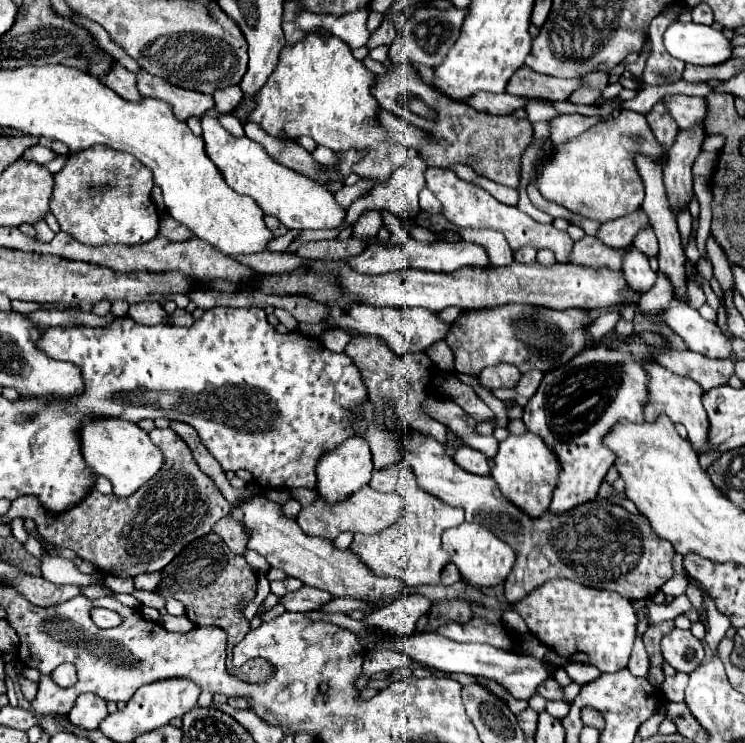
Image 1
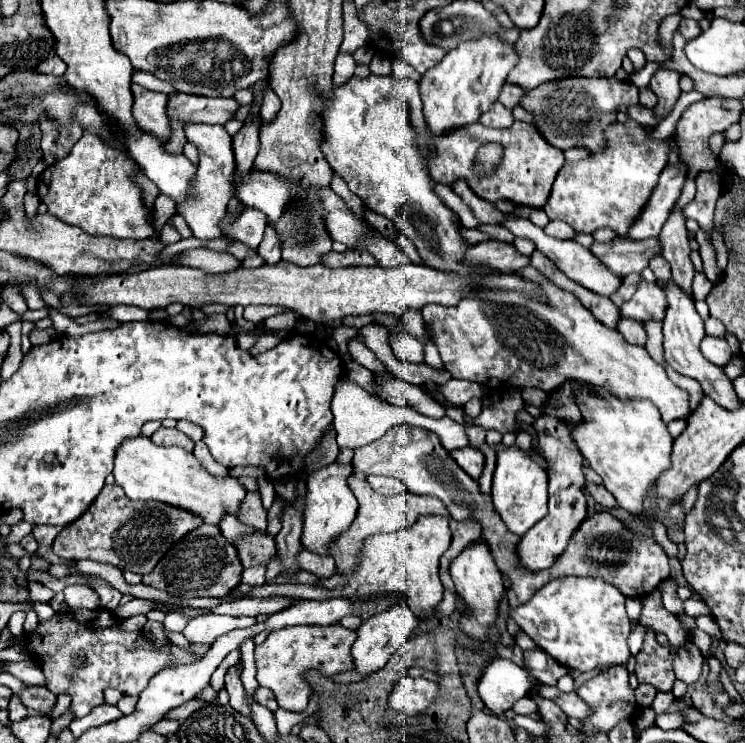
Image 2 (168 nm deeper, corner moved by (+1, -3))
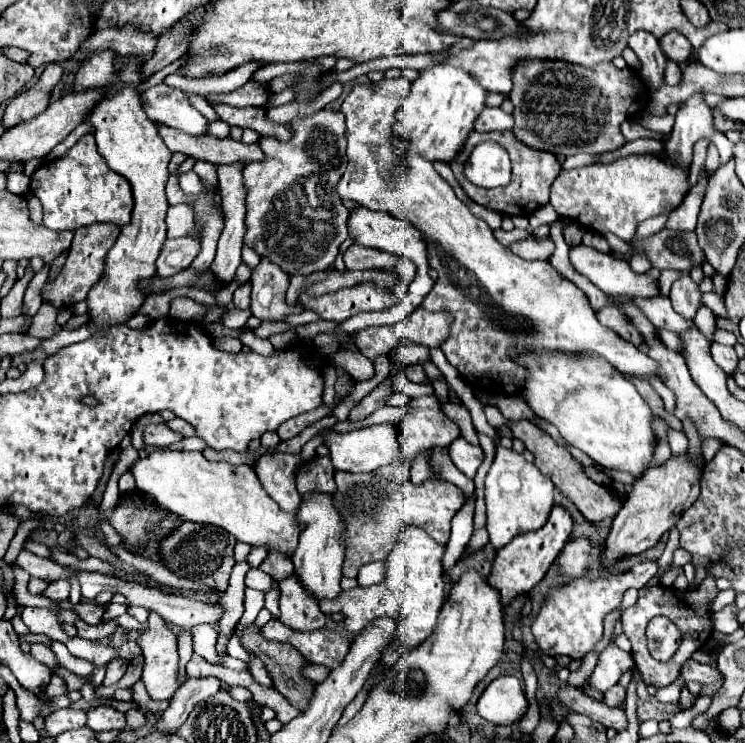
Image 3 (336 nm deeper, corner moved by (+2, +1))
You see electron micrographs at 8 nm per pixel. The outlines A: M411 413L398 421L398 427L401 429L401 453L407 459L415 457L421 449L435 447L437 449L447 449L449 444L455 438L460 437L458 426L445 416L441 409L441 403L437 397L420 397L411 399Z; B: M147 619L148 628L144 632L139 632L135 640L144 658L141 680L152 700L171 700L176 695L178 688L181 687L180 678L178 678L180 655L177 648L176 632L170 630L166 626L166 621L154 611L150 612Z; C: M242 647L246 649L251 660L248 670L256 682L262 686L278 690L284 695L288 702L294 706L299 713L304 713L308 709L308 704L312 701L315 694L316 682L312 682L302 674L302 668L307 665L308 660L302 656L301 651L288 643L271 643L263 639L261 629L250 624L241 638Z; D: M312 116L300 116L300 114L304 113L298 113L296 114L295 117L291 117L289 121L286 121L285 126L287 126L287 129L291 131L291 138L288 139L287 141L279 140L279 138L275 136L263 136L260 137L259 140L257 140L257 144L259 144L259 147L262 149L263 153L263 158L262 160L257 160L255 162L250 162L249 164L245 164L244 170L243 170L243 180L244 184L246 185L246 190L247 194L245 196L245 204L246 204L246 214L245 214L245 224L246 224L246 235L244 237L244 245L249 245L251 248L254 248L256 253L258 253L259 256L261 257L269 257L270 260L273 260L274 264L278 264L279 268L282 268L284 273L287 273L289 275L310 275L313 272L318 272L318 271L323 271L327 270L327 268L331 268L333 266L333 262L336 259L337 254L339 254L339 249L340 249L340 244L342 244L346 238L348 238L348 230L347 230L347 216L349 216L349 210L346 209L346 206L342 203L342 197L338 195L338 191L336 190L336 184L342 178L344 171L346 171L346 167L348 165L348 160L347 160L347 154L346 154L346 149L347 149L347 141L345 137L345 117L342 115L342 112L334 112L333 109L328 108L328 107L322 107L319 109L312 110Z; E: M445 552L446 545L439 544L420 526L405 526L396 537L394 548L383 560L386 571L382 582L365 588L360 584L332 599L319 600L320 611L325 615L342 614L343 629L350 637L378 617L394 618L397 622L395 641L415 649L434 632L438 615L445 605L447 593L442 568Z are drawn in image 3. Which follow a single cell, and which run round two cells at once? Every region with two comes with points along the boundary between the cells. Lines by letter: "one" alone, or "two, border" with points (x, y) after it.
A: one
B: one
C: two, border (247, 652), (250, 650), (261, 660), (274, 686)
D: one
E: one

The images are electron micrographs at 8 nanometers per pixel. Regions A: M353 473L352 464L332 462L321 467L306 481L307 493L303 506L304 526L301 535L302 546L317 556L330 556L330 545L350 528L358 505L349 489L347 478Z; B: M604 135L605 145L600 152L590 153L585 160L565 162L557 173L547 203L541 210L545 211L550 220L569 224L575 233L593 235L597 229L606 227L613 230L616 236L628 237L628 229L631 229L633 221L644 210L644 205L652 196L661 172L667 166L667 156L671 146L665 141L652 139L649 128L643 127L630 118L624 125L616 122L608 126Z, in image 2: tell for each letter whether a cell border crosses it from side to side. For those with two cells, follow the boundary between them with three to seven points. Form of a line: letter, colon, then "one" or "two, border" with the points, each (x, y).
A: one
B: one

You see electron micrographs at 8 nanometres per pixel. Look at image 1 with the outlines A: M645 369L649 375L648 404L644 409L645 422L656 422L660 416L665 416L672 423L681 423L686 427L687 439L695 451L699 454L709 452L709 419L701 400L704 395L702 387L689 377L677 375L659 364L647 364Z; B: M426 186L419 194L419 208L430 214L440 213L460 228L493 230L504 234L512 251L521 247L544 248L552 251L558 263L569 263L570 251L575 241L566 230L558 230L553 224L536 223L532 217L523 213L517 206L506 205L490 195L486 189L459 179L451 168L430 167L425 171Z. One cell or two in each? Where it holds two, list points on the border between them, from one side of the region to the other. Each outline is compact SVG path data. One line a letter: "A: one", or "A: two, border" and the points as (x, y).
A: one
B: two, border (426, 185), (439, 203), (441, 211)

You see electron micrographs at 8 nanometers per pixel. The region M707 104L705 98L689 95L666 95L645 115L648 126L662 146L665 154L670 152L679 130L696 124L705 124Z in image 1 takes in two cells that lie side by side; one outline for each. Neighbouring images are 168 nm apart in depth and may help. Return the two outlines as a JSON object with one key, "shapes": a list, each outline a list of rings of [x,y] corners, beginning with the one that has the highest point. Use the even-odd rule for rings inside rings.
{"shapes":[[[[666,95],[660,98],[667,113],[676,121],[679,130],[685,130],[696,124],[705,124],[707,104],[705,98],[689,95]]],[[[663,102],[654,105],[645,117],[652,134],[656,138],[656,142],[662,146],[665,154],[668,154],[674,142],[676,142],[676,136],[678,136],[679,132],[676,121],[672,120],[670,114],[667,113],[666,106]]]]}

